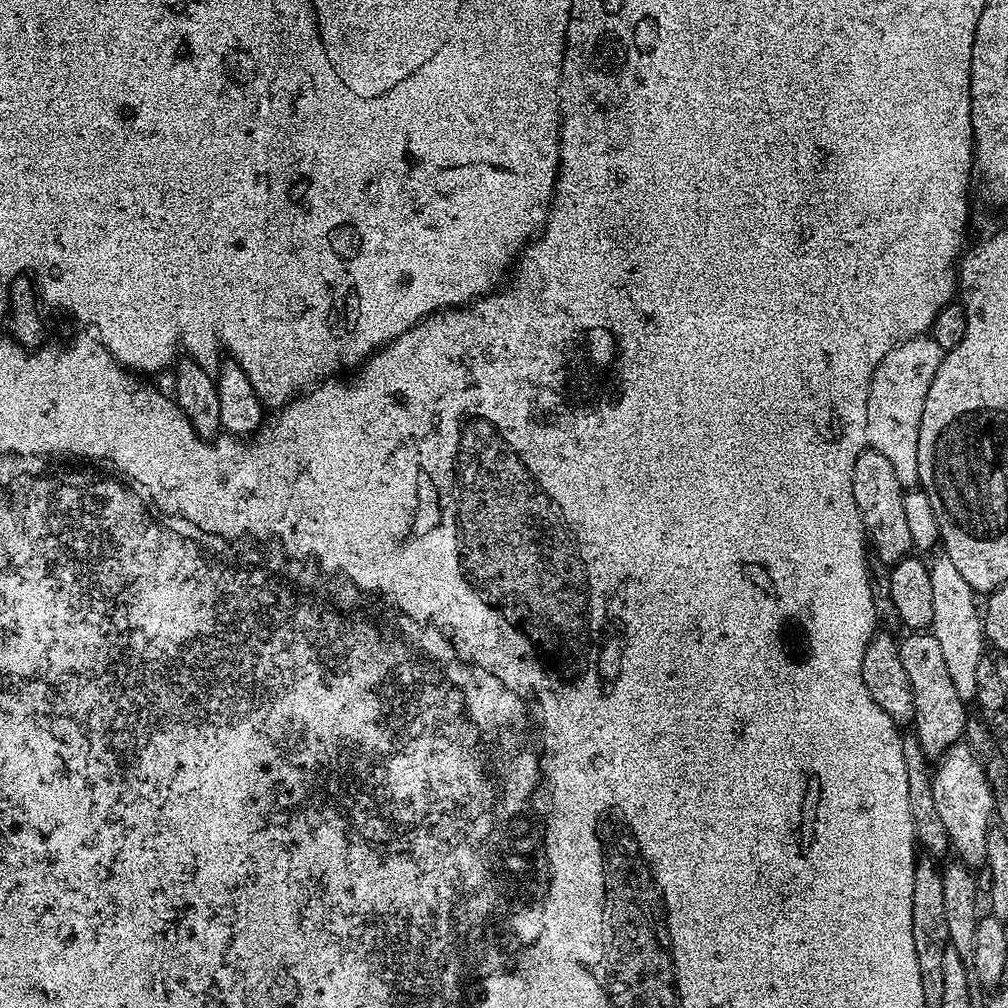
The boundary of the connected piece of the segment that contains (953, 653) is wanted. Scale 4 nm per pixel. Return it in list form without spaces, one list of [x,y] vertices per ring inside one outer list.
[[[946,555],[937,556],[937,560],[930,564],[930,587],[934,598],[934,618],[930,631],[942,650],[946,671],[954,682],[954,690],[958,690],[958,698],[972,702],[975,701],[978,690],[975,675],[978,662],[986,659],[982,608],[981,605],[976,605],[977,593],[973,592],[970,582],[962,578],[962,573],[955,568],[954,562],[950,562]]]

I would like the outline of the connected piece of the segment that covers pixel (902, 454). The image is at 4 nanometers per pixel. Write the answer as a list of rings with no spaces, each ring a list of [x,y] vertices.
[[[931,335],[915,336],[890,350],[872,373],[866,402],[867,447],[878,450],[894,466],[901,488],[912,490],[920,483],[918,478],[918,430],[922,426],[922,406],[930,382],[938,374],[945,349],[932,340]]]

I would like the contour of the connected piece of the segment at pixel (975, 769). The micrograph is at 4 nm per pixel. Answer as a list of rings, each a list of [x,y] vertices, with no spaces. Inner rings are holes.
[[[967,743],[950,746],[950,750],[935,761],[932,780],[935,805],[947,828],[951,849],[957,854],[955,857],[965,867],[979,869],[986,862],[987,837],[992,831],[995,815],[994,794],[981,757]]]

